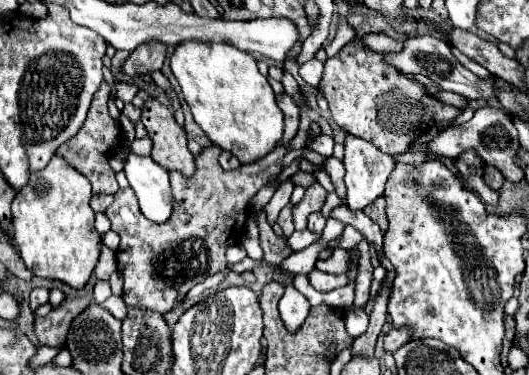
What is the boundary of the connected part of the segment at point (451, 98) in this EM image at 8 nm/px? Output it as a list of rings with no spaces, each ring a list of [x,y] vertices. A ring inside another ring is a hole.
[[[441,90],[441,92],[437,92],[435,94],[439,100],[443,100],[445,104],[451,104],[451,106],[457,106],[457,108],[465,108],[467,106],[467,98],[465,96],[459,96],[459,94],[455,94],[455,92],[445,92],[445,90]]]

